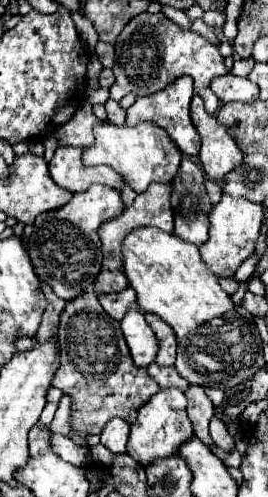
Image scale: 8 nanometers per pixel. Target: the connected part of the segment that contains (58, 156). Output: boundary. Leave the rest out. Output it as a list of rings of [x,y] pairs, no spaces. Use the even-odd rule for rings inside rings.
[[[58,147],[54,159],[50,161],[50,175],[60,187],[72,193],[86,191],[94,183],[112,187],[116,191],[122,191],[126,185],[122,175],[106,165],[84,167],[80,147]]]

